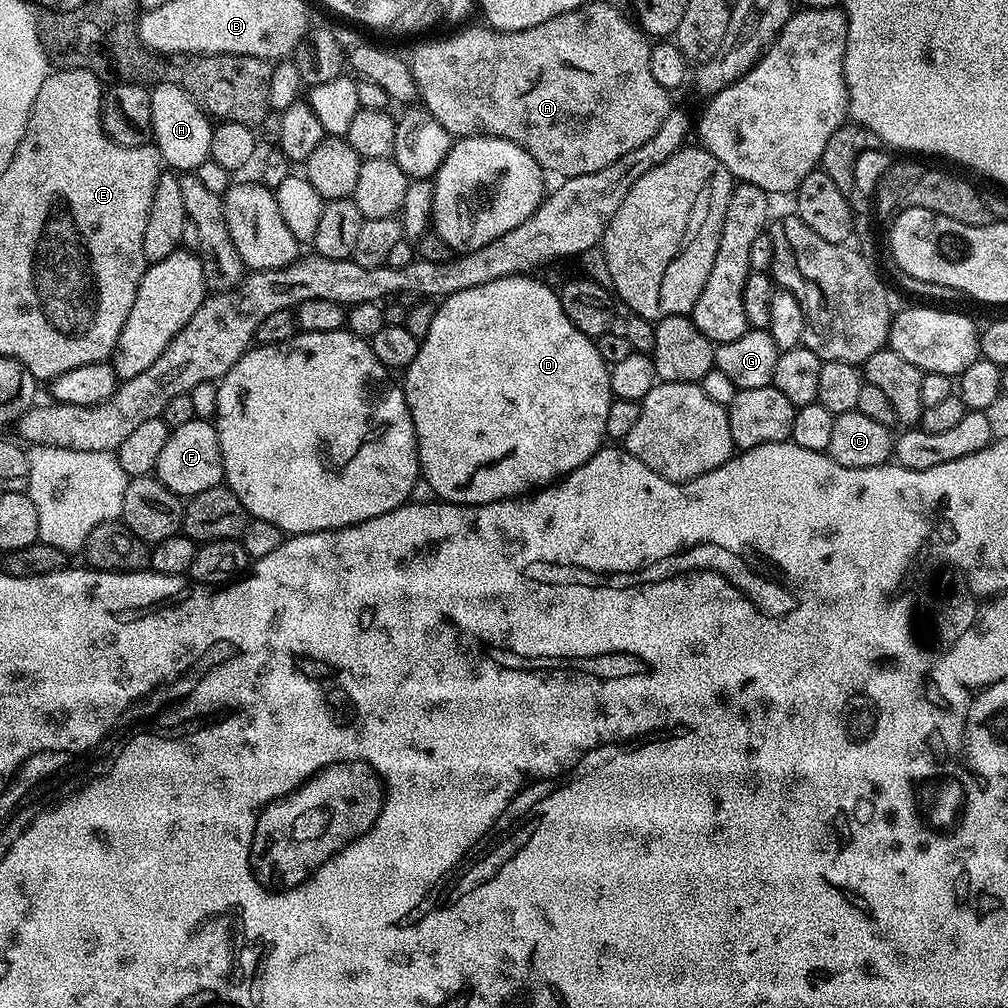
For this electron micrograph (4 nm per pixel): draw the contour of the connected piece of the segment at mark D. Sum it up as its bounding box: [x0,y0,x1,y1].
[402,274,614,504]

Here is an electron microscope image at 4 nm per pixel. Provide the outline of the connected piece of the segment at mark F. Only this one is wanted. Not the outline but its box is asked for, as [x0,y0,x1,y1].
[154,419,224,498]

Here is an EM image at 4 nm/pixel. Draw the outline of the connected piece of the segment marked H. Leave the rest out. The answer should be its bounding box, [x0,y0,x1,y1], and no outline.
[150,82,214,174]

